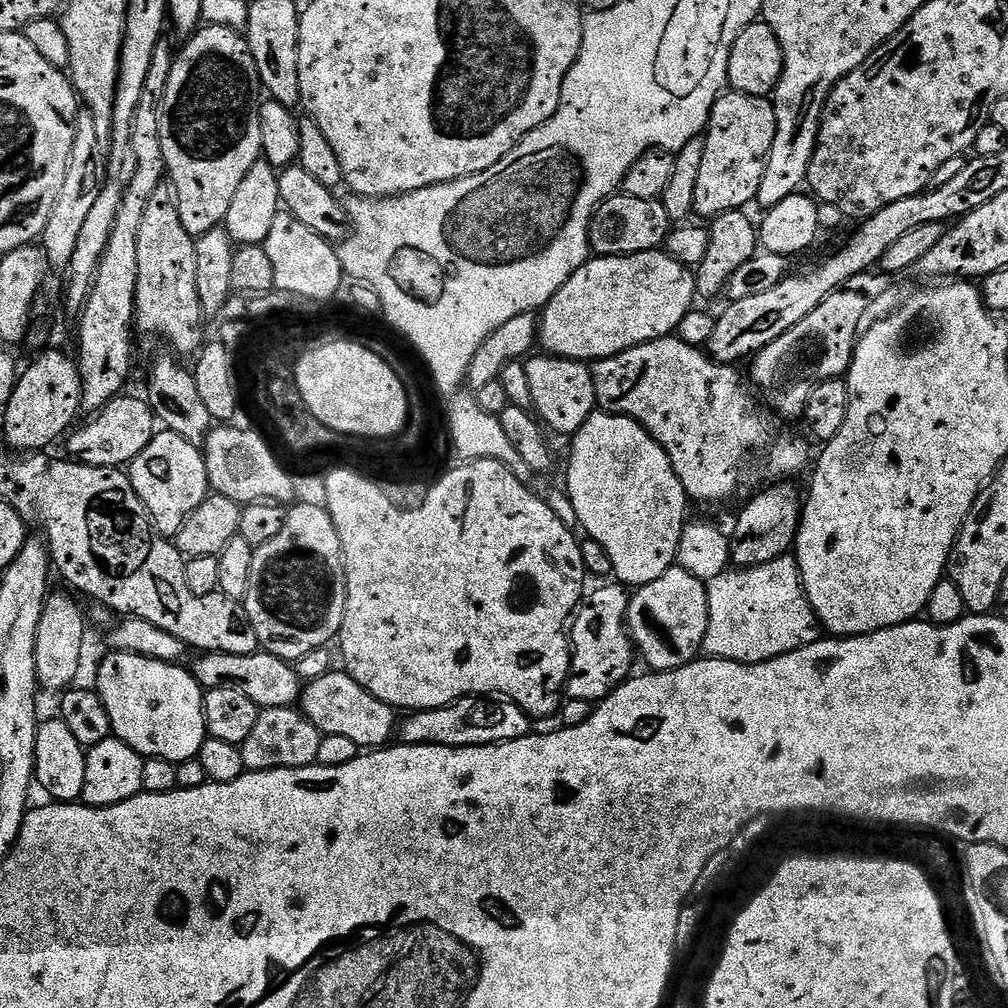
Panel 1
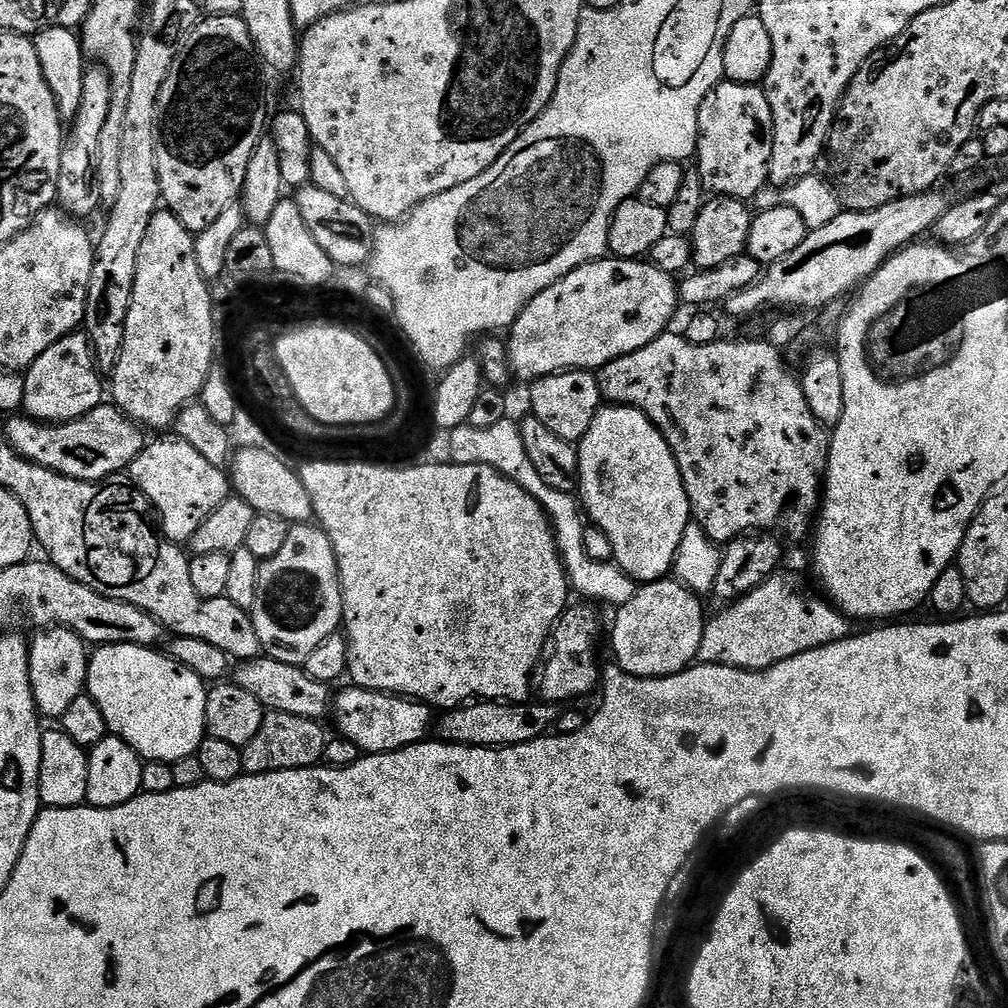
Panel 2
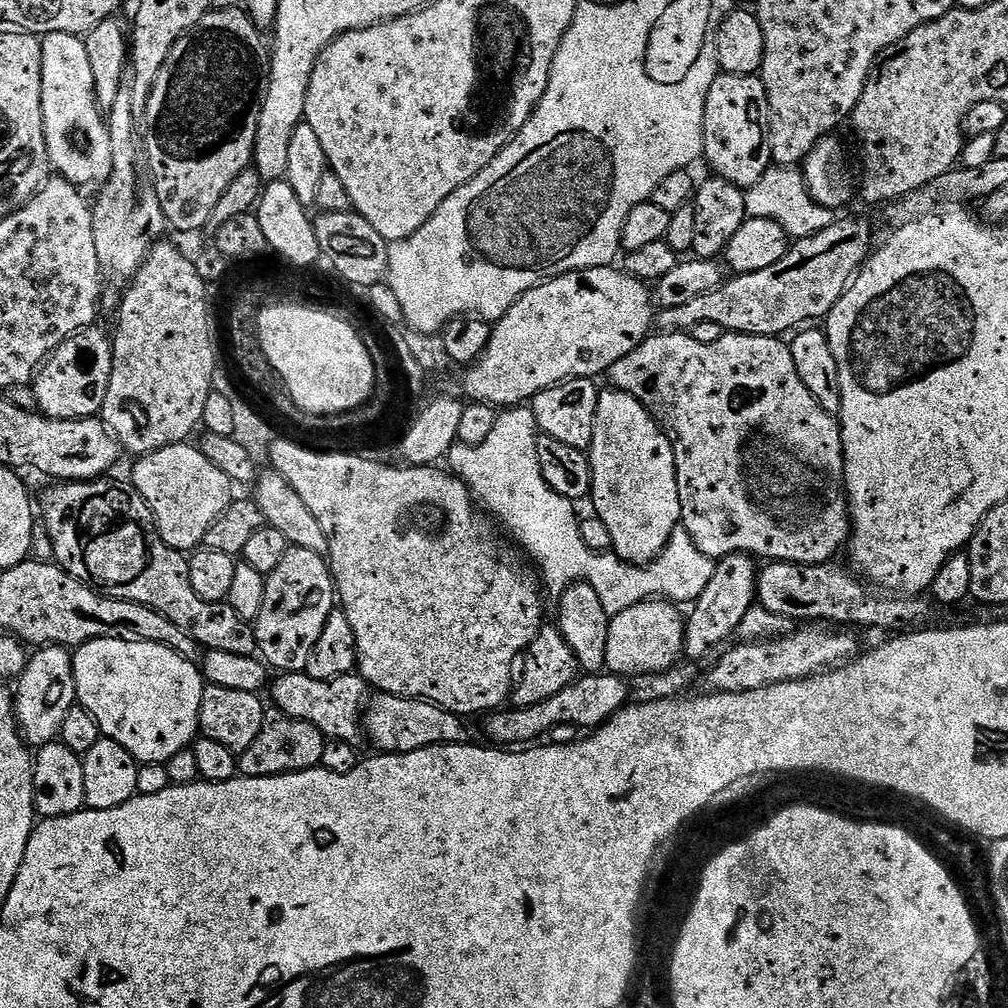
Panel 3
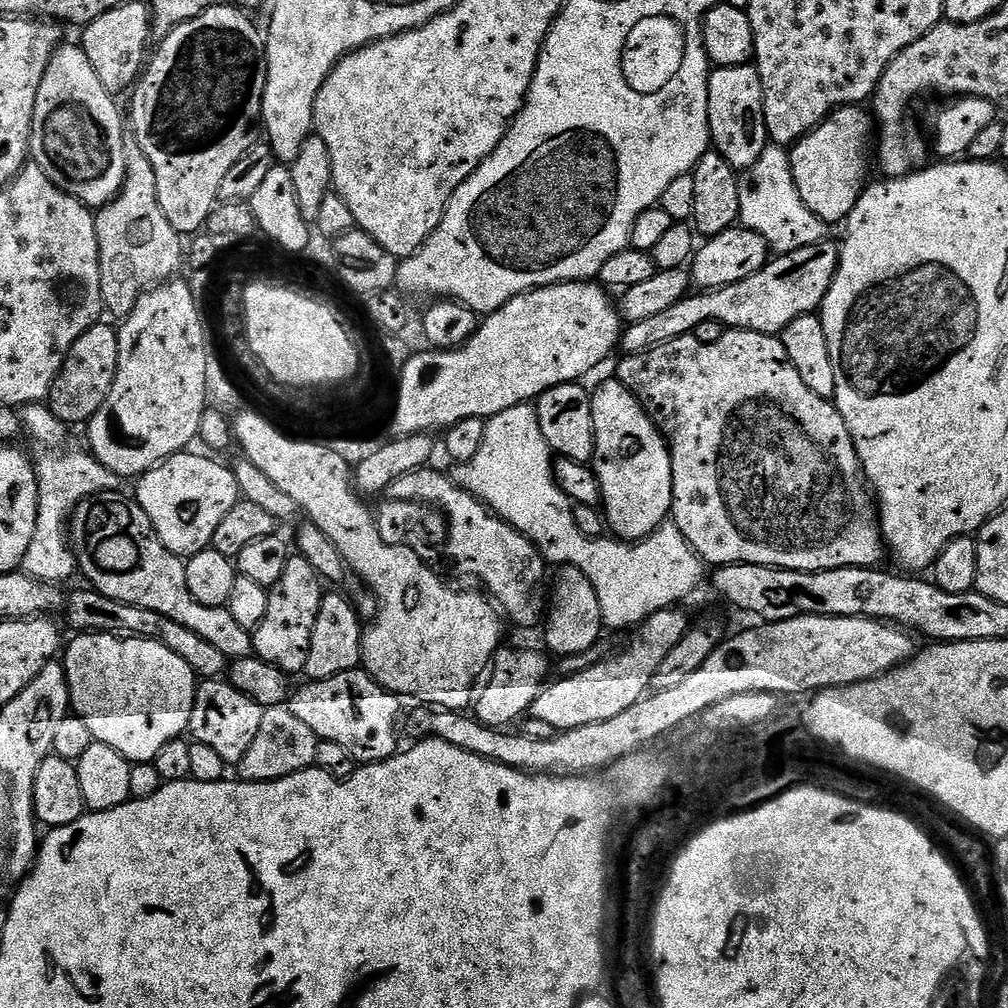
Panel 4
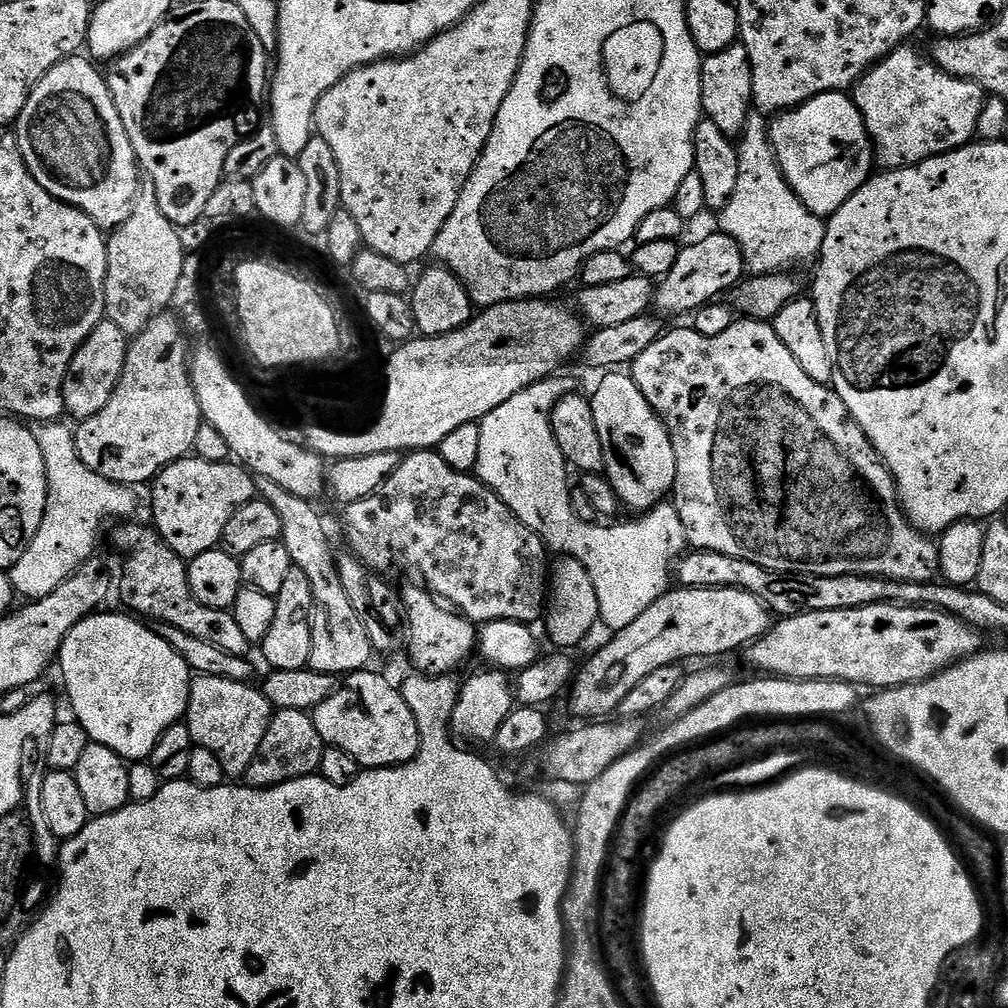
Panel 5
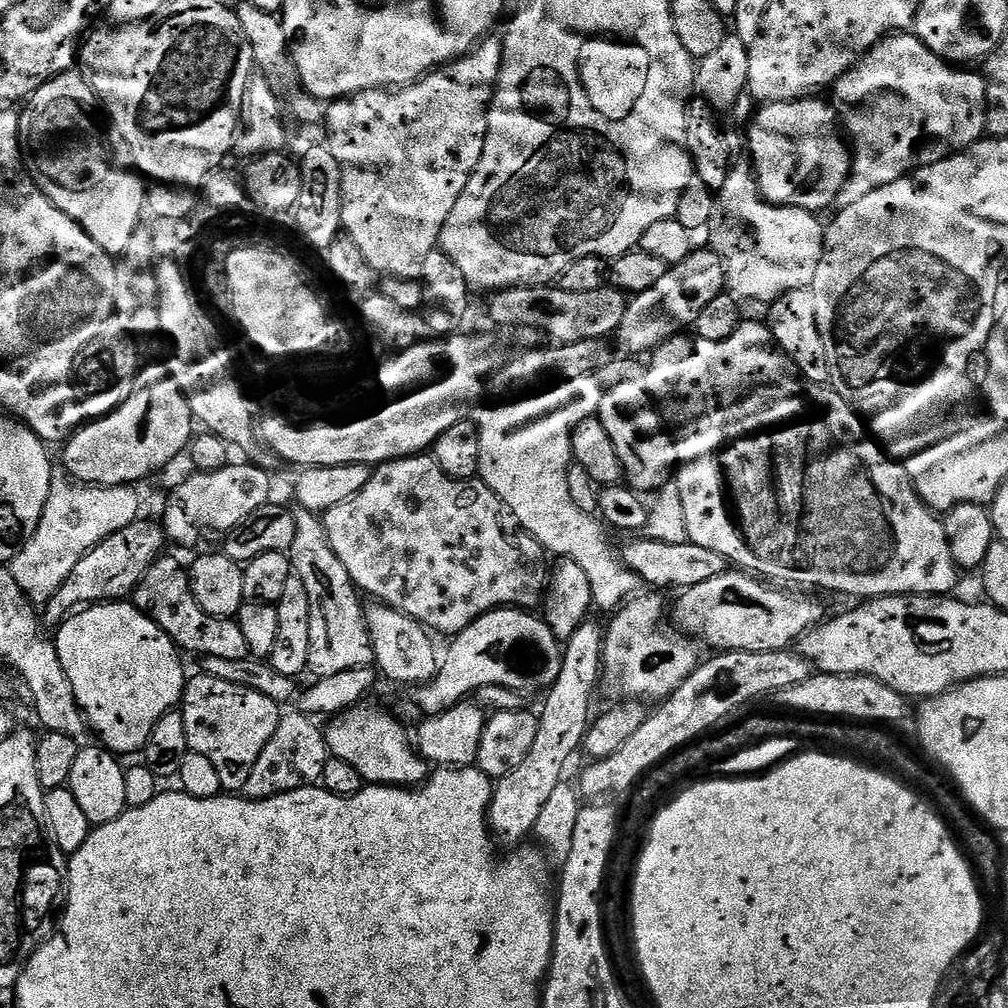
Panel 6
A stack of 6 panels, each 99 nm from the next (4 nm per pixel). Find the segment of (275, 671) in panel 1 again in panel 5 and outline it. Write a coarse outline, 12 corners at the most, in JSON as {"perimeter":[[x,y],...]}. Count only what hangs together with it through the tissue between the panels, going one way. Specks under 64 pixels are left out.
{"perimeter":[[349,672],[310,715],[325,745],[361,769],[420,753],[395,683]]}

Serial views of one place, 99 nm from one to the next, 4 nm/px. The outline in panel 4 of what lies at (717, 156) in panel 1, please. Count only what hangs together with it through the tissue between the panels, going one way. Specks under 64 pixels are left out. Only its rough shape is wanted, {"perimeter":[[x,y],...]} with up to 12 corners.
{"perimeter":[[755,63],[708,74],[708,134],[737,170],[770,143]]}

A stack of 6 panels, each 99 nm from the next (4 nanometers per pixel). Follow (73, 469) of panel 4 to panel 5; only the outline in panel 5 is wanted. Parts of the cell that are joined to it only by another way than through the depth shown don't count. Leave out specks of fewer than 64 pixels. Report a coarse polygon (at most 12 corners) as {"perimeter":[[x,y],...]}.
{"perimeter":[[64,422],[35,425],[42,526],[10,570],[41,600],[93,559],[135,487],[86,467]]}

